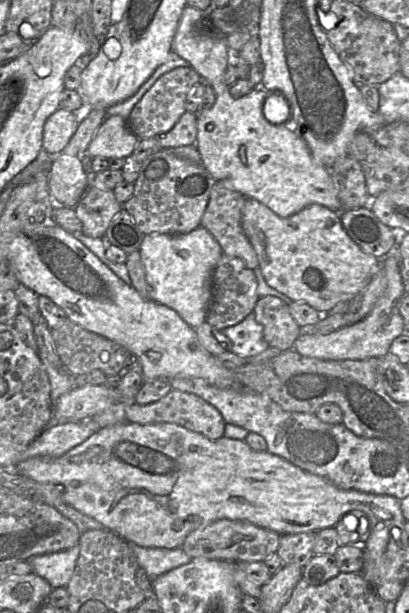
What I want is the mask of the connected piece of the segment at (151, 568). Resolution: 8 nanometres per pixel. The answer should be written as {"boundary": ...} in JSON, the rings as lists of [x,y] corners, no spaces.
{"boundary":[[[130,544],[137,559],[139,568],[143,568],[151,582],[158,576],[175,568],[186,565],[192,558],[182,548],[145,548]]]}

